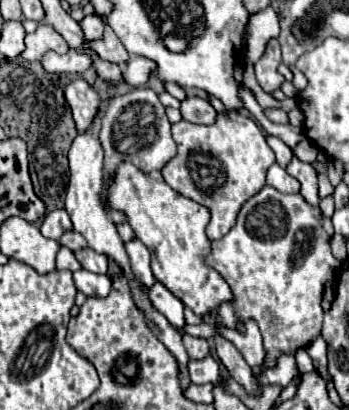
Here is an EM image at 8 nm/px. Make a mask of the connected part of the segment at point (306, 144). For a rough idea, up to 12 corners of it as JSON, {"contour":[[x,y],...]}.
{"contour":[[303,140],[293,148],[299,160],[313,164],[317,160],[317,148]]}

